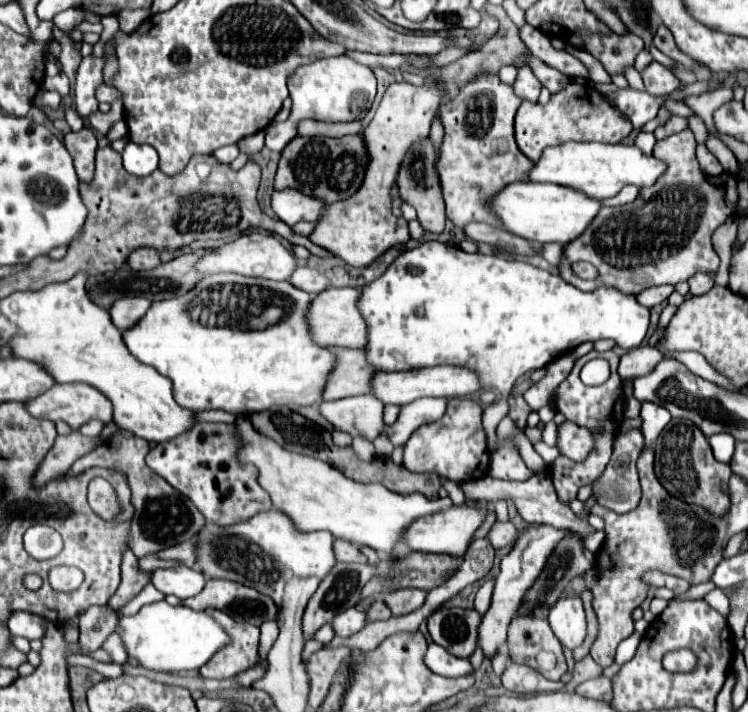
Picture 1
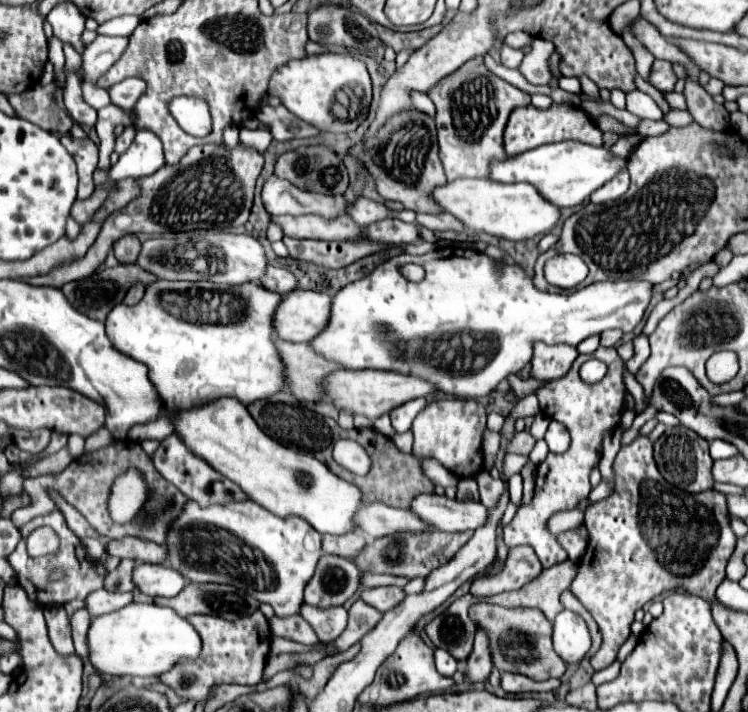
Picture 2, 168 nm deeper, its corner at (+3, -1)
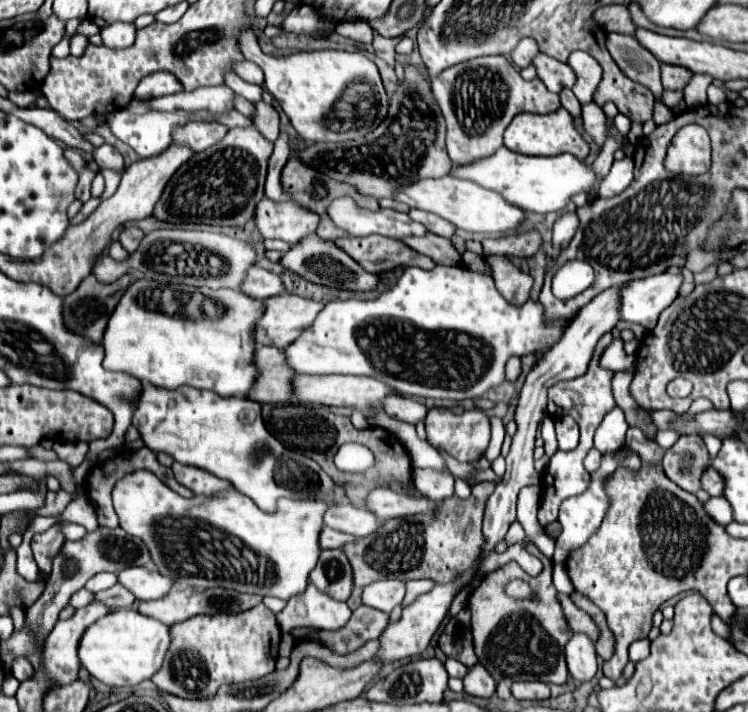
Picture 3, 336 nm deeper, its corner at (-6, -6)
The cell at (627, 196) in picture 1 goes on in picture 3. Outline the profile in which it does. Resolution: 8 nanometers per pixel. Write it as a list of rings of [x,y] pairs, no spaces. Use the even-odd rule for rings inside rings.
[[[629,157],[621,161],[613,161],[609,175],[601,181],[599,195],[601,197],[611,197],[615,193],[619,195],[631,181],[633,181],[633,161]]]

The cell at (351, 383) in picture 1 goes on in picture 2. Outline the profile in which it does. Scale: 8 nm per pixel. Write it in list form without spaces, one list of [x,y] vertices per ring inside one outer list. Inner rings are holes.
[[[278,340],[280,356],[288,366],[290,392],[304,402],[316,402],[324,398],[324,378],[340,366],[316,354],[310,344],[292,344]]]

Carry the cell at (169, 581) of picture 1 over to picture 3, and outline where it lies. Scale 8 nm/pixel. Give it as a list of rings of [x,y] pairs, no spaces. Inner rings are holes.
[[[149,567],[123,569],[117,575],[117,583],[121,583],[125,589],[129,589],[135,595],[135,599],[139,599],[139,601],[157,599],[173,587],[171,579],[165,579],[165,575],[161,575],[159,571],[149,569]]]

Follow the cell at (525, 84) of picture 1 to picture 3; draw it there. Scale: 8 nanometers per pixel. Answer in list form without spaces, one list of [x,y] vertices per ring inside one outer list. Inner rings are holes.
[[[539,53],[533,61],[535,69],[537,69],[537,77],[547,83],[549,91],[559,93],[565,87],[573,87],[575,85],[575,73],[567,63],[561,63],[545,53]]]

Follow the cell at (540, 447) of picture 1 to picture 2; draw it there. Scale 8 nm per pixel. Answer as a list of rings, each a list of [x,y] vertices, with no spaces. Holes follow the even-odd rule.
[[[519,454],[506,455],[503,460],[502,475],[504,479],[508,480],[510,476],[519,473],[528,460],[529,456],[524,456]]]

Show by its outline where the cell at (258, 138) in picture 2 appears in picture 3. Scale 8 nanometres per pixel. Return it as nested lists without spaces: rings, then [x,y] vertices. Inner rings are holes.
[[[257,101],[255,103],[255,111],[251,115],[251,121],[255,123],[255,127],[261,131],[261,135],[269,141],[275,141],[279,135],[279,111],[273,109],[273,105],[265,103],[265,101]]]

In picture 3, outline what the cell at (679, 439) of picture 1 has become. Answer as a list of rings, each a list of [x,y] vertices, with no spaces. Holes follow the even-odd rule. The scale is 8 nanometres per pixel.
[[[681,435],[663,457],[665,475],[689,493],[699,491],[699,477],[707,465],[709,453],[699,435]]]

